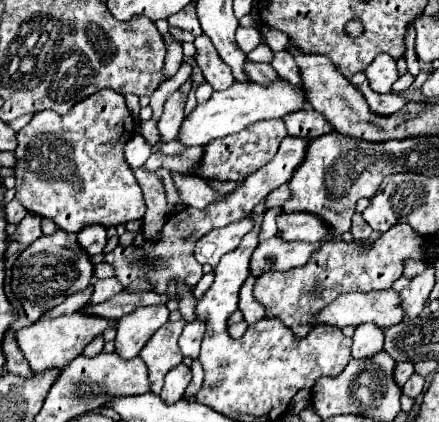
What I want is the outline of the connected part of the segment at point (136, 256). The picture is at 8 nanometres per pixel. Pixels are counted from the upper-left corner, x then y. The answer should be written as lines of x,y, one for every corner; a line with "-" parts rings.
286,136
282,142
280,142
280,148
276,152
276,156
264,166
260,168
258,172
250,174
244,184
240,188
236,188
234,192
230,192
222,202
216,202
216,204
210,204
206,210
194,210
194,208
184,208
182,212
174,214
174,218
170,218
162,230
162,236
160,240
154,244
154,242
146,242
142,248
134,248
134,246
128,246
128,248
122,248
122,246
116,246
116,250
112,250
110,254
104,256
104,262
112,264
114,270
116,270
116,278
122,282
122,286
128,286
134,278
148,278
152,280
152,284
158,288
158,292
166,292
166,286
172,278
180,278
184,280
190,288
194,288
198,284
198,280
202,278
202,264
194,262
194,256
192,256
192,250
194,250
194,244
204,236
208,234
210,230
214,228
224,228
236,220
242,220
244,216
248,216
252,212
252,208
264,198
268,196
272,190
276,190
278,186
282,184
288,184
294,170
304,162
304,156
306,156
306,148
308,148
308,142
310,140
300,140
300,138
294,138
294,136

